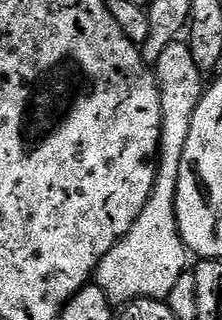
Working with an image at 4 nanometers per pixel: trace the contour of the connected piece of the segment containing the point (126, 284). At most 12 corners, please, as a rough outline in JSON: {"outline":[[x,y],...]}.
{"outline":[[172,41],[156,178],[130,231],[96,267],[113,303],[164,301],[189,268],[178,167],[205,74]]}

